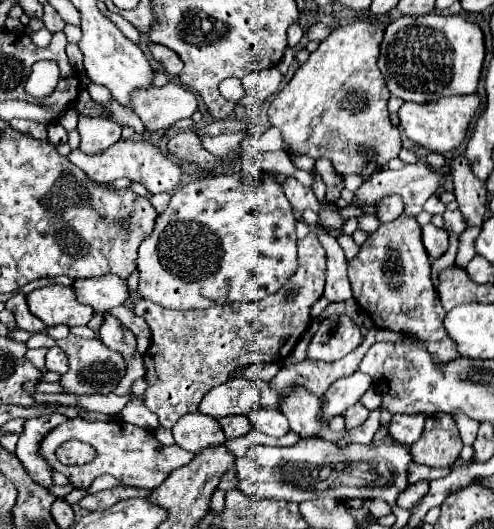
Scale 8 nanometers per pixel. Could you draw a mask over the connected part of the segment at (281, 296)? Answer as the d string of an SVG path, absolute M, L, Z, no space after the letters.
M311 232L307 238L299 240L299 272L273 296L267 296L259 302L243 302L243 304L225 304L211 306L207 310L169 310L149 300L139 300L135 312L143 316L151 328L151 344L145 352L145 378L149 388L145 392L145 406L159 416L159 426L171 428L181 416L195 412L201 398L207 390L229 380L229 374L235 368L251 366L257 362L273 362L281 364L295 348L299 338L311 324L309 310L323 296L325 288L325 250L319 244L317 236Z

